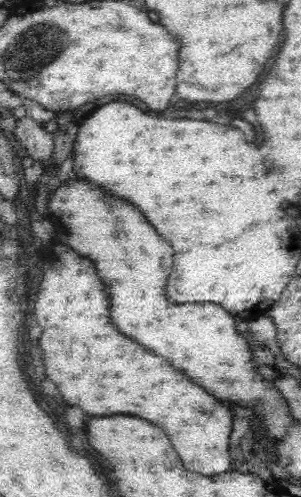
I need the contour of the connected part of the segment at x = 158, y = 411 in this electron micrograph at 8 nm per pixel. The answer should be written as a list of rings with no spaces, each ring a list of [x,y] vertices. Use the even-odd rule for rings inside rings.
[[[70,248],[67,252],[53,252],[52,266],[39,266],[43,272],[40,290],[44,296],[36,298],[36,320],[42,328],[38,340],[44,352],[46,376],[58,386],[62,400],[70,406],[80,406],[90,416],[112,416],[112,414],[130,414],[140,416],[156,426],[160,426],[172,440],[178,450],[184,468],[196,474],[214,476],[230,470],[228,438],[232,432],[232,412],[218,402],[218,398],[204,392],[188,376],[180,374],[176,368],[166,364],[164,358],[154,356],[134,340],[126,338],[110,320],[110,296],[104,292],[104,284],[98,278],[96,266],[92,260],[81,258]]]

